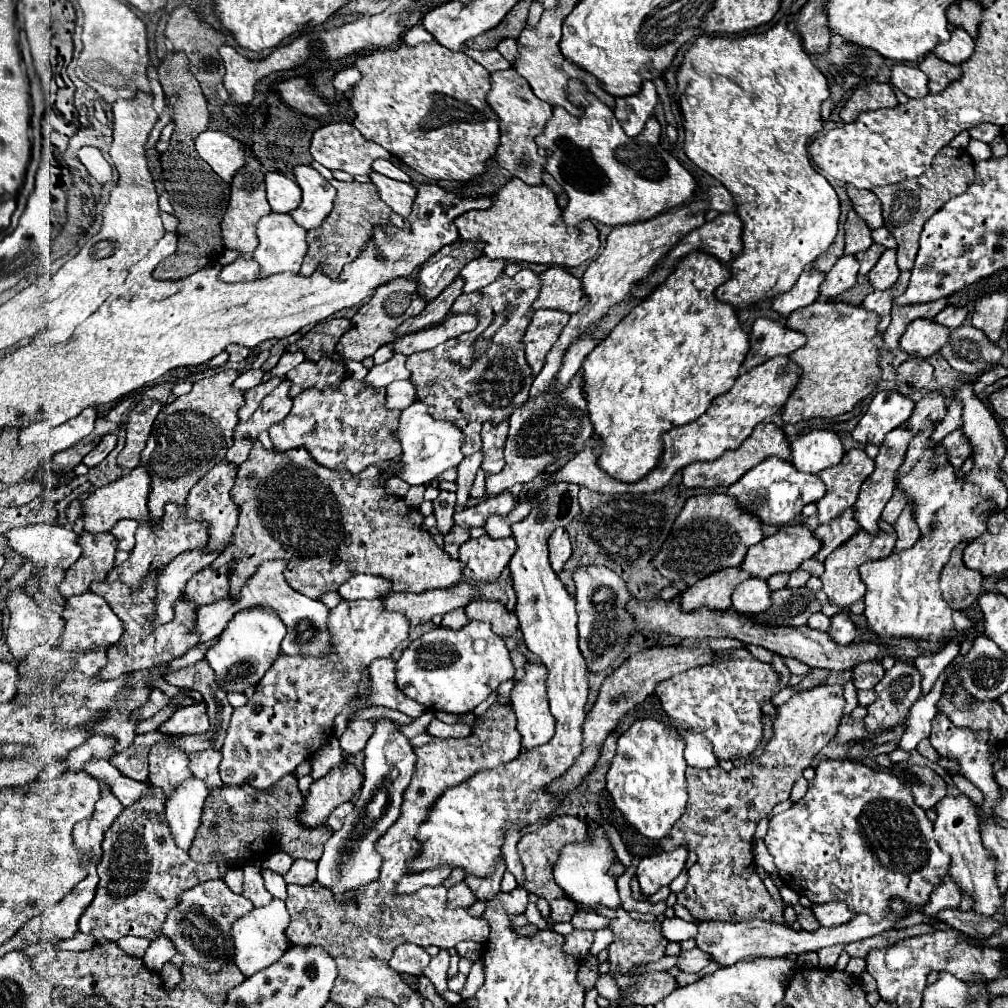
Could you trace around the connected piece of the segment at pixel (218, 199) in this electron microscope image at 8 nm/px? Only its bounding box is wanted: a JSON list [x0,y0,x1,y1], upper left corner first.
[154,51,230,279]

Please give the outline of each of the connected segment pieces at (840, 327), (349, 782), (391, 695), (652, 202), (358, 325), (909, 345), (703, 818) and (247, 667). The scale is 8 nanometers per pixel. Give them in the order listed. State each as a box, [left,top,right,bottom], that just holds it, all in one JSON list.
[[782,299,880,423],[298,763,362,829],[364,657,424,719],[536,81,696,233],[336,279,426,361],[900,319,950,359],[660,685,846,923],[206,609,286,693]]

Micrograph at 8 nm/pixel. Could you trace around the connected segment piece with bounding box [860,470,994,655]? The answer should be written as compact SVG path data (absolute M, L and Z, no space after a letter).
M956 470L956 483L950 489L948 497L942 499L942 507L934 515L932 533L928 539L920 539L914 549L902 553L892 553L886 559L872 561L860 567L860 577L866 583L866 619L868 629L884 639L910 639L916 643L926 641L926 647L920 647L920 655L936 655L942 651L942 641L954 629L952 609L946 605L940 593L940 571L950 559L950 551L960 541L972 541L986 531L986 523L978 519L978 511L990 511L994 505L986 501L980 489L964 479L961 470Z

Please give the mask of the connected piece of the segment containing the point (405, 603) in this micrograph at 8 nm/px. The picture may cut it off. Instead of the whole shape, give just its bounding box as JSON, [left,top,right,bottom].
[384,583,476,625]

